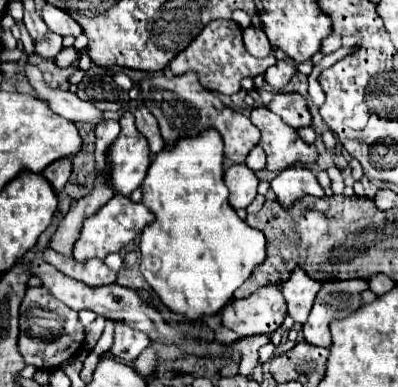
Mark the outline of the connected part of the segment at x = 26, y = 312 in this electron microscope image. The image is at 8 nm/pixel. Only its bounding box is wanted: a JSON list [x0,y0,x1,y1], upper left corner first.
[18,288,84,370]

